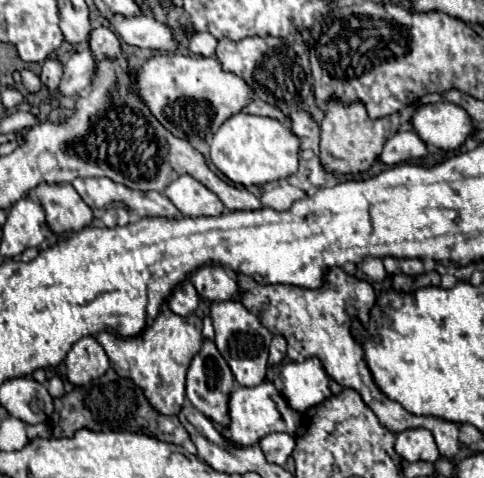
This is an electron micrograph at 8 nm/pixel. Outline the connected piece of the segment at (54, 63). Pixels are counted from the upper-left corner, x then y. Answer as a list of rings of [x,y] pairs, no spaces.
[[[48,58],[42,66],[42,74],[40,74],[40,80],[42,84],[50,90],[50,92],[56,92],[58,84],[60,84],[60,76],[62,76],[62,64],[58,60],[52,60]]]

